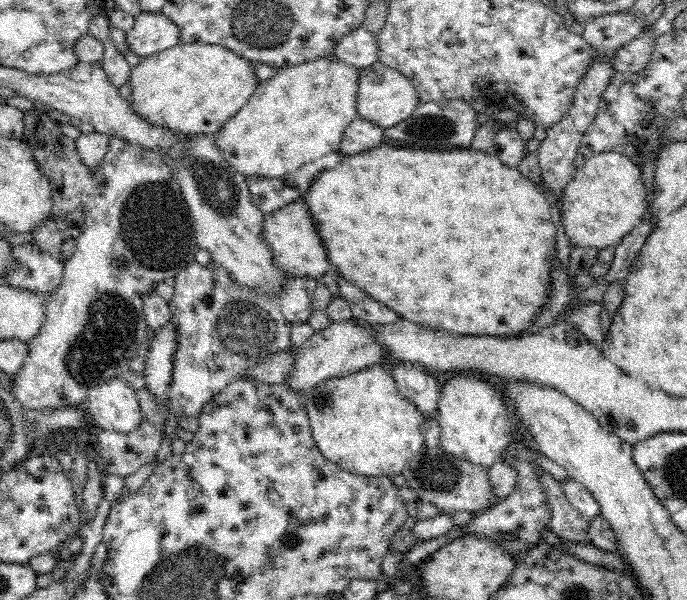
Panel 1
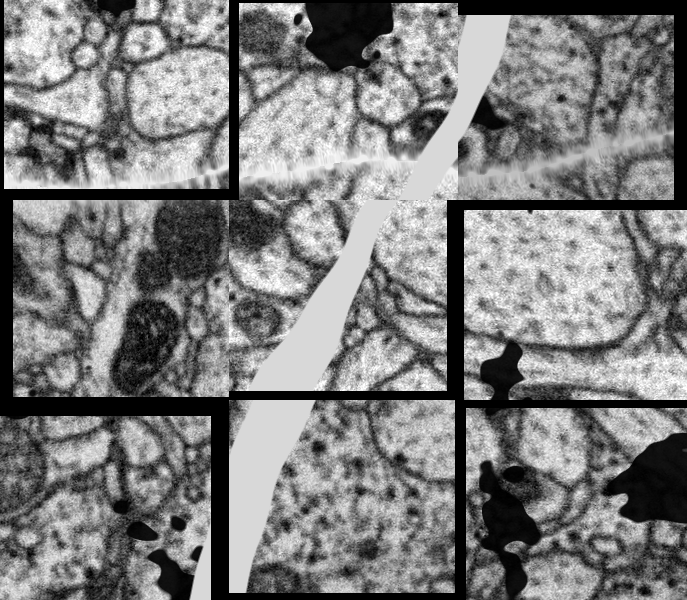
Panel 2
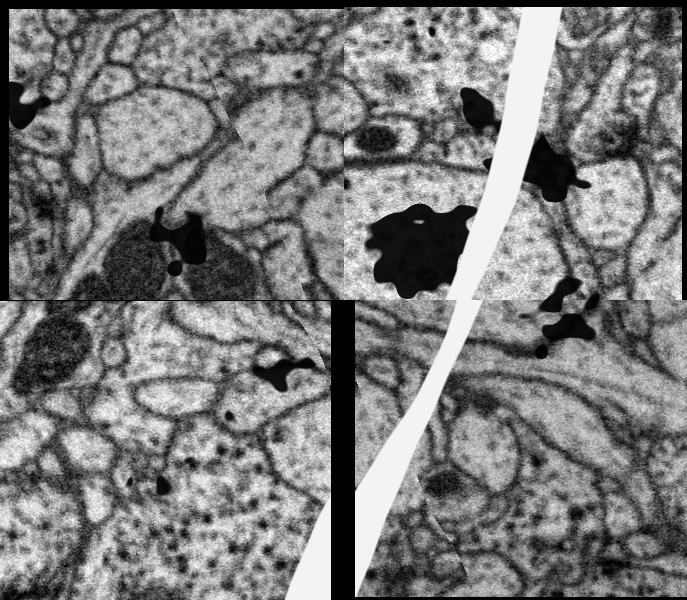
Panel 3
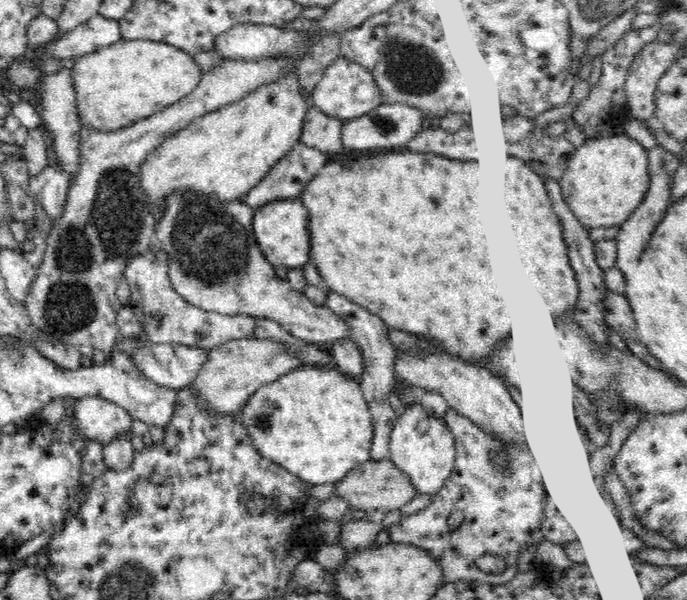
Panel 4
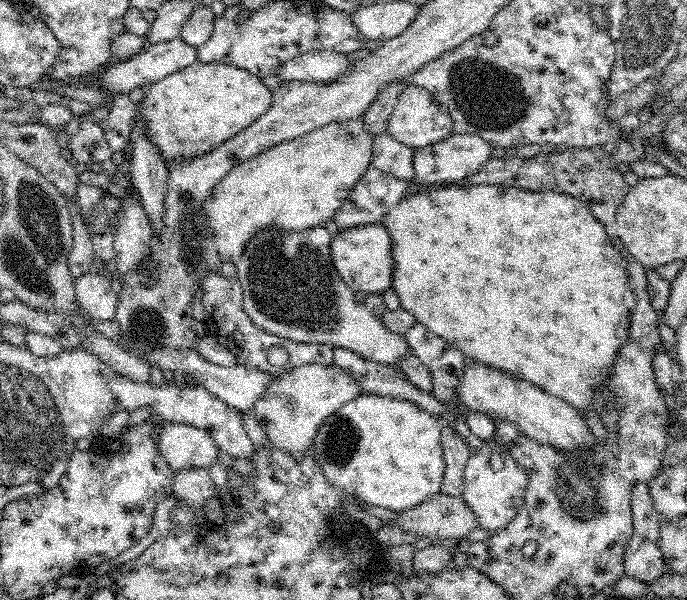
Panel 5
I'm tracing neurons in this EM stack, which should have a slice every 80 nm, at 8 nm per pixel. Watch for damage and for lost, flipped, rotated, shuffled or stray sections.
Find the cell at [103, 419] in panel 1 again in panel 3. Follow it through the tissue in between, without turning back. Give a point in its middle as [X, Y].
[88, 451]

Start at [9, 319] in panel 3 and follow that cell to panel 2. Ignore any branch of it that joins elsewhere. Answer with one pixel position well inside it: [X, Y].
[89, 289]

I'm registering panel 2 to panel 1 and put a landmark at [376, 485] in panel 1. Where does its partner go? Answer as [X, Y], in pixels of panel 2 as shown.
[449, 488]

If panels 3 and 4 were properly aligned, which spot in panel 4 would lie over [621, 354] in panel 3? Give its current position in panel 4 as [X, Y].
[601, 341]

